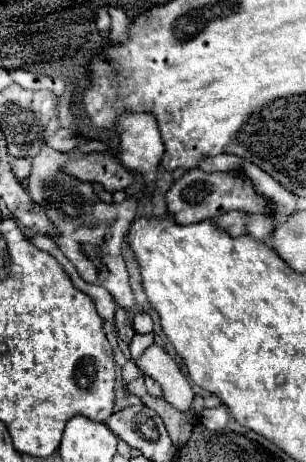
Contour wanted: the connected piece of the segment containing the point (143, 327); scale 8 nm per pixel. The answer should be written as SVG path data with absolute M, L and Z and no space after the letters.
M137 313L137 315L133 317L133 329L135 329L137 333L151 333L151 331L153 331L153 321L151 321L151 317L149 317L147 313Z

